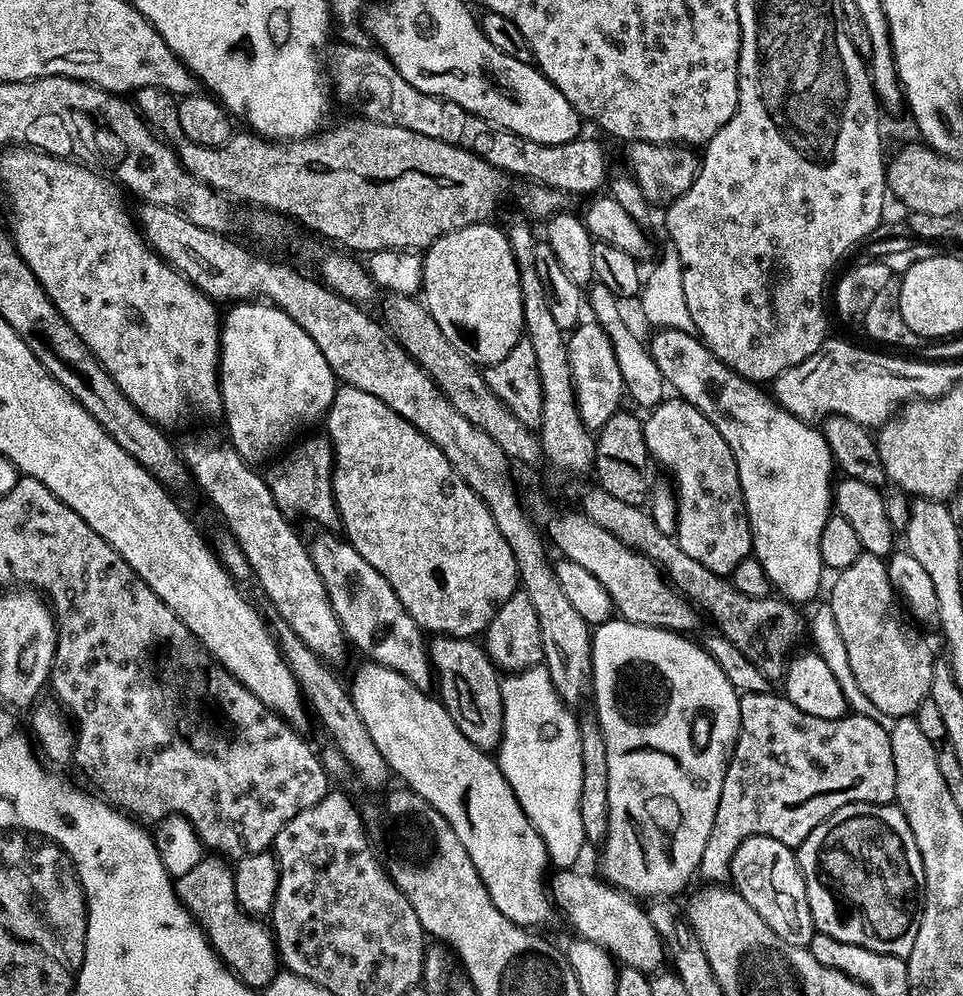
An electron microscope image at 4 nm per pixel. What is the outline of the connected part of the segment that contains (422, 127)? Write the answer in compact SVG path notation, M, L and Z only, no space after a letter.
M337 43L337 48L331 49L332 61L326 64L326 72L330 77L334 96L353 104L359 115L365 120L373 120L386 126L402 126L402 130L414 130L414 134L426 134L426 138L438 138L438 142L456 144L460 140L464 116L462 106L452 102L452 132L446 130L446 118L440 110L441 96L431 96L406 82L402 74L398 74L396 67L383 52L375 47L363 49L361 47Z

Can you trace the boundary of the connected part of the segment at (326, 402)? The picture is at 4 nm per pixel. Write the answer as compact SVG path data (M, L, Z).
M236 302L229 308L232 309L223 313L220 325L222 420L228 423L228 432L232 435L230 443L238 455L249 465L260 466L256 464L271 461L281 449L308 430L303 428L327 417L338 381L330 370L330 362L322 358L322 350L318 350L314 338L310 338L310 334L306 334L306 330L302 330L302 326L298 326L298 322L294 322L281 308L267 302Z

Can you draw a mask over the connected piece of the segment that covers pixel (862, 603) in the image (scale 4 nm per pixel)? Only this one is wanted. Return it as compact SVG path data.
M863 551L858 562L839 569L835 576L830 597L834 622L838 622L842 642L846 642L850 670L854 670L862 694L885 714L897 718L915 716L930 694L938 656L932 653L927 638L920 633L923 631L898 603L897 594L890 586L885 557Z

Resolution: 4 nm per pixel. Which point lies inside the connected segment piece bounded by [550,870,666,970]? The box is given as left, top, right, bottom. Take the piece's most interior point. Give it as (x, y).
(599, 912)

